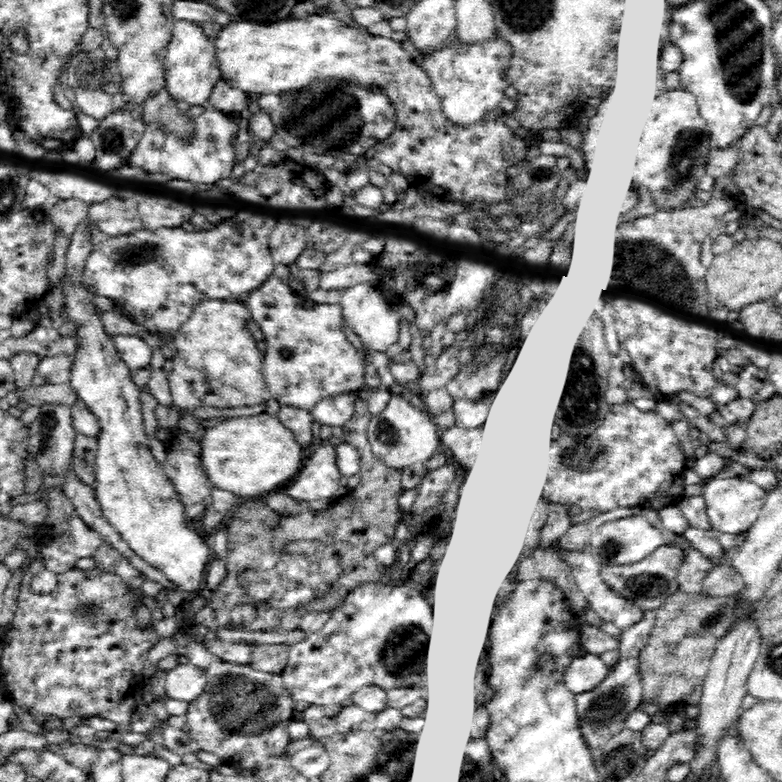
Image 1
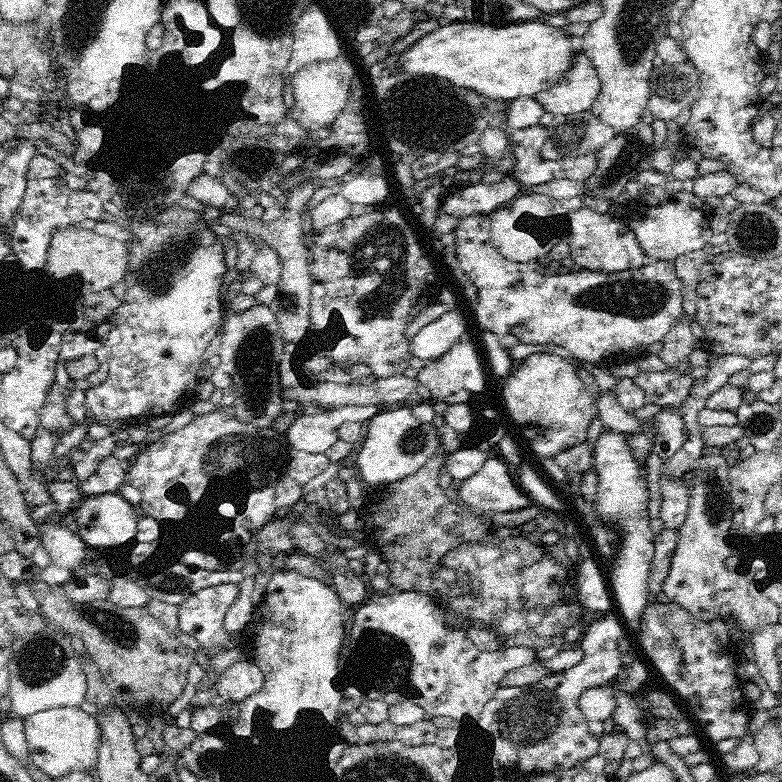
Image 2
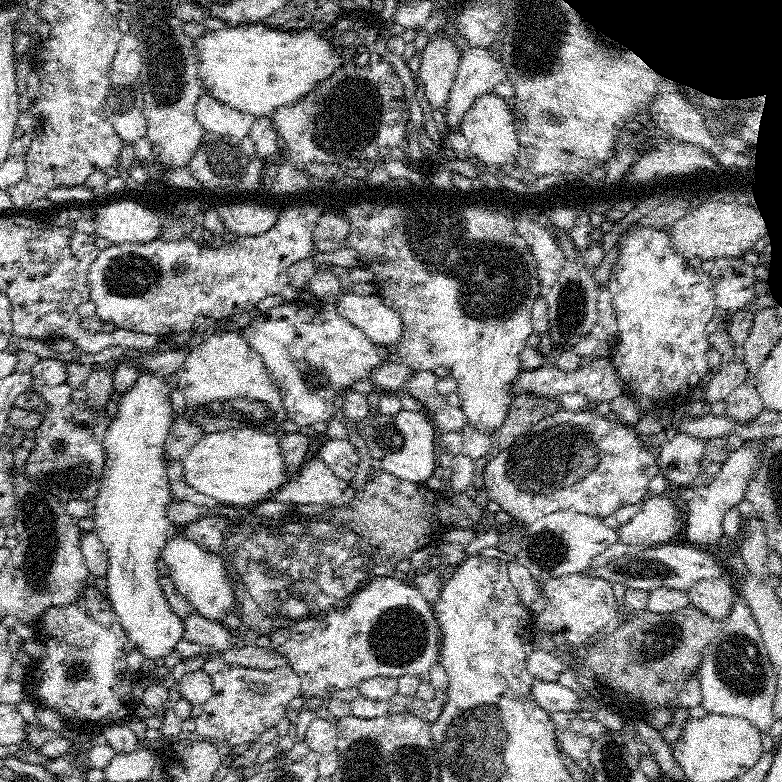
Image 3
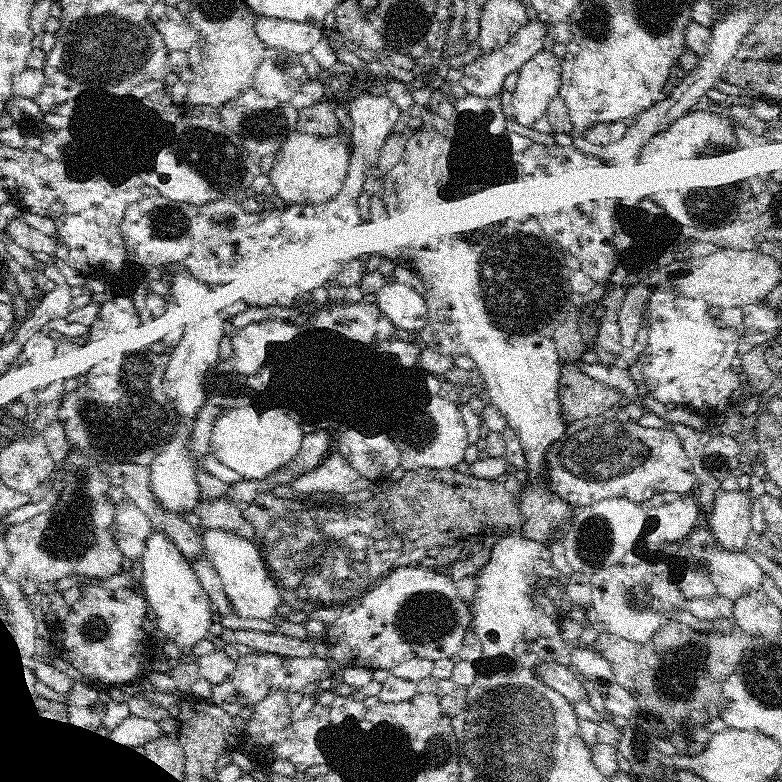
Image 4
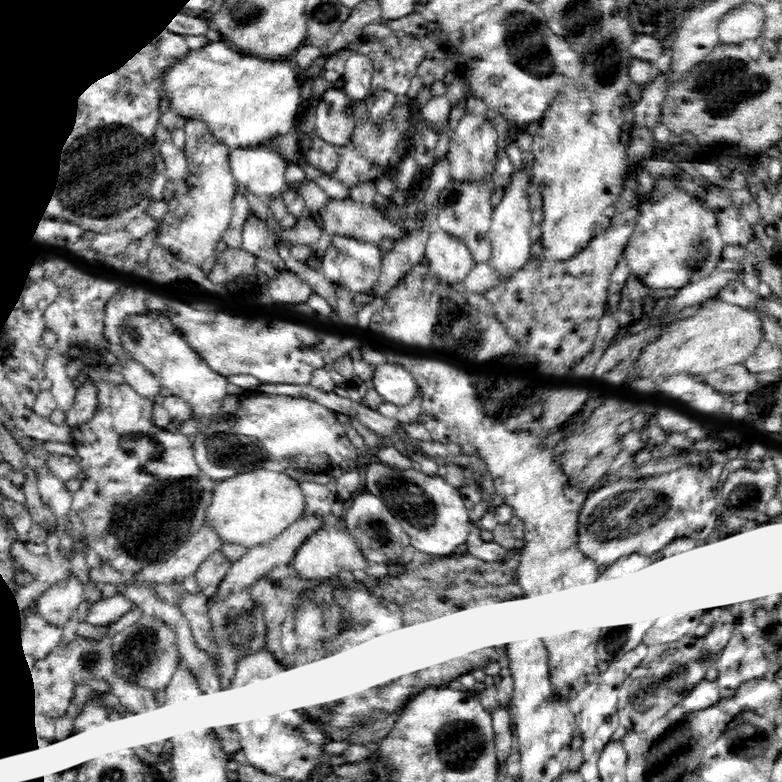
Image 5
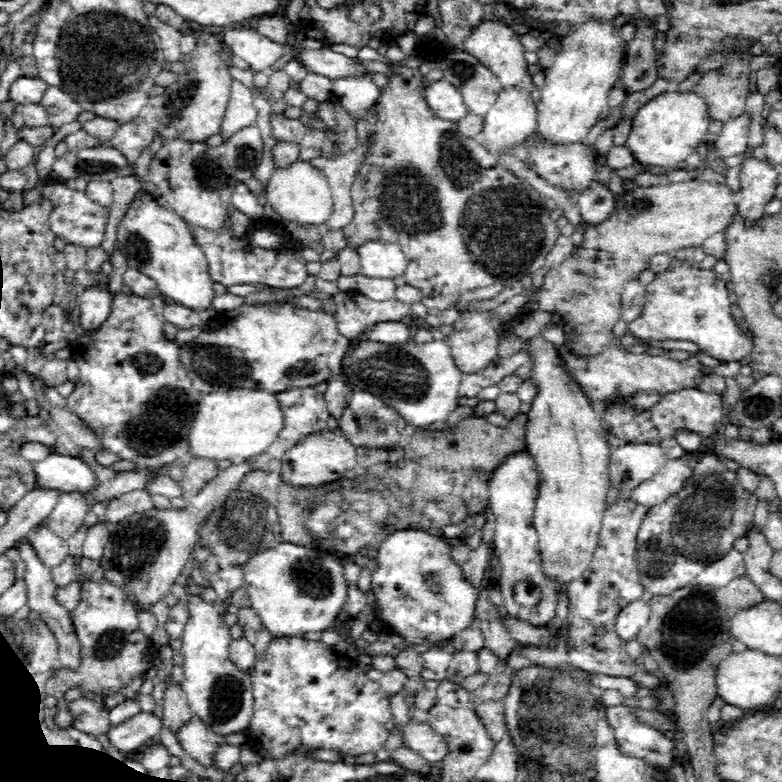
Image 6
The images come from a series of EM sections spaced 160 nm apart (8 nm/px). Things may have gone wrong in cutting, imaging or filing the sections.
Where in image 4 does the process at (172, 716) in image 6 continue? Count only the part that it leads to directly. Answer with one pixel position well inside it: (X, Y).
(165, 756)

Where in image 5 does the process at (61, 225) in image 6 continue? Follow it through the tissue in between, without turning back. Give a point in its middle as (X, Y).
(75, 316)

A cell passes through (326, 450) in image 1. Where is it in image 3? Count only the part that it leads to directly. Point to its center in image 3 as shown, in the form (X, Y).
(316, 484)

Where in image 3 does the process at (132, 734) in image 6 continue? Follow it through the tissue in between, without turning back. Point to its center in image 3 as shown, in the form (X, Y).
(131, 767)

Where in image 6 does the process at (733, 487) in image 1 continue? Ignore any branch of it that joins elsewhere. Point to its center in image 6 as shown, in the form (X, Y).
(672, 477)

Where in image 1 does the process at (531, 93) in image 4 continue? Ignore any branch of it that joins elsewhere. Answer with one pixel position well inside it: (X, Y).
(469, 78)

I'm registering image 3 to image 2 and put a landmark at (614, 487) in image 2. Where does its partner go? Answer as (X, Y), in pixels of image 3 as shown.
(144, 467)

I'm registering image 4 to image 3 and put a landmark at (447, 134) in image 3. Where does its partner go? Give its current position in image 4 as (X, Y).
(500, 63)

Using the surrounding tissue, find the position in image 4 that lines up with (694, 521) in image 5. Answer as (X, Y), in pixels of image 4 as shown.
(677, 475)

